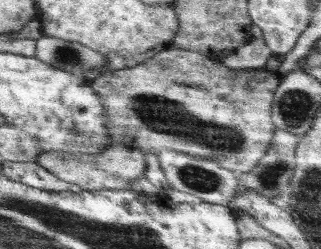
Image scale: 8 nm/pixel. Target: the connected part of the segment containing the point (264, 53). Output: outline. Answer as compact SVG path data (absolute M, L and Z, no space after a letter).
M252 38L245 45L236 49L234 54L218 60L229 69L258 69L265 68L268 58L274 56L262 38Z

